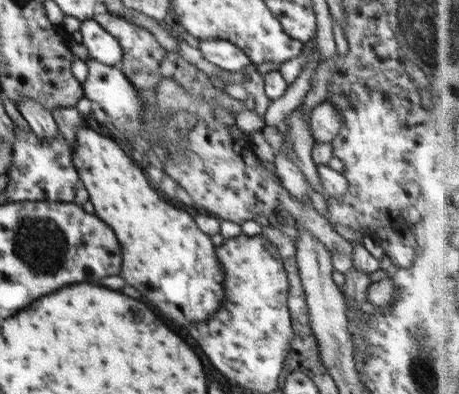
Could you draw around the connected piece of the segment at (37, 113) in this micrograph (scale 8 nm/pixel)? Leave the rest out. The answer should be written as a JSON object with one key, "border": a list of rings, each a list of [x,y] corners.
{"border":[[[23,97],[21,101],[16,103],[16,106],[33,132],[41,139],[52,139],[59,133],[51,110],[45,109],[37,101]]]}

